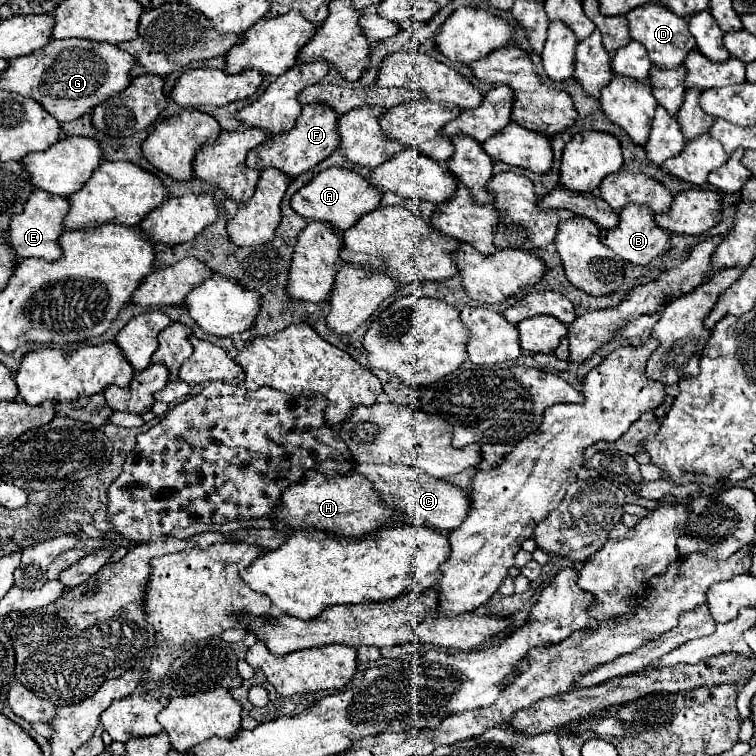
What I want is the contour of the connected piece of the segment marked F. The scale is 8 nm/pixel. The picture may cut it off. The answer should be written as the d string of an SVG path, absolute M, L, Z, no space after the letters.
M309 104L303 106L297 124L293 130L277 134L269 138L269 142L259 144L247 154L247 166L255 170L267 170L267 168L277 168L281 170L287 178L297 178L299 174L311 170L317 166L321 160L325 160L331 152L335 152L339 146L339 136L337 136L337 114L331 112L331 108L323 104Z

